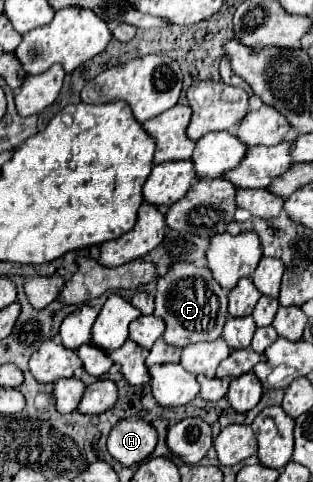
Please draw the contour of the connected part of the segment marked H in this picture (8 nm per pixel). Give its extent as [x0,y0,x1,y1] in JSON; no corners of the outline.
[107,416,155,466]

